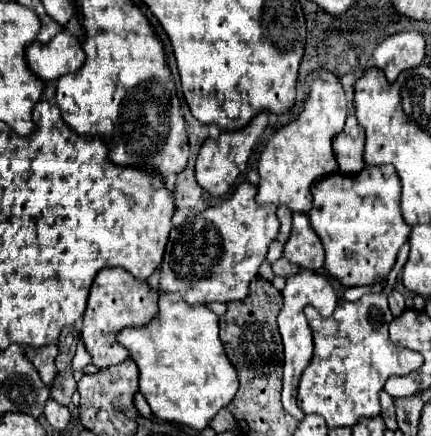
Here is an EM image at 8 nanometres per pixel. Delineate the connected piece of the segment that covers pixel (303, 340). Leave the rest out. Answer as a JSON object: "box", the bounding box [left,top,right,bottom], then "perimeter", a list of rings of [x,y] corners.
{"box":[278,269,336,419],"perimeter":[[[302,269],[296,275],[286,277],[286,287],[282,291],[282,299],[284,299],[284,307],[278,315],[278,329],[282,335],[282,343],[284,343],[284,377],[282,377],[282,405],[286,409],[286,413],[290,413],[294,419],[304,419],[304,413],[300,411],[300,407],[296,405],[296,387],[298,387],[298,379],[304,371],[304,367],[310,363],[312,359],[312,331],[308,327],[308,321],[304,317],[304,307],[312,305],[316,311],[320,309],[324,317],[332,315],[334,307],[336,307],[336,293],[332,289],[332,285],[328,283],[328,279],[324,275],[318,275],[314,271]]]}

